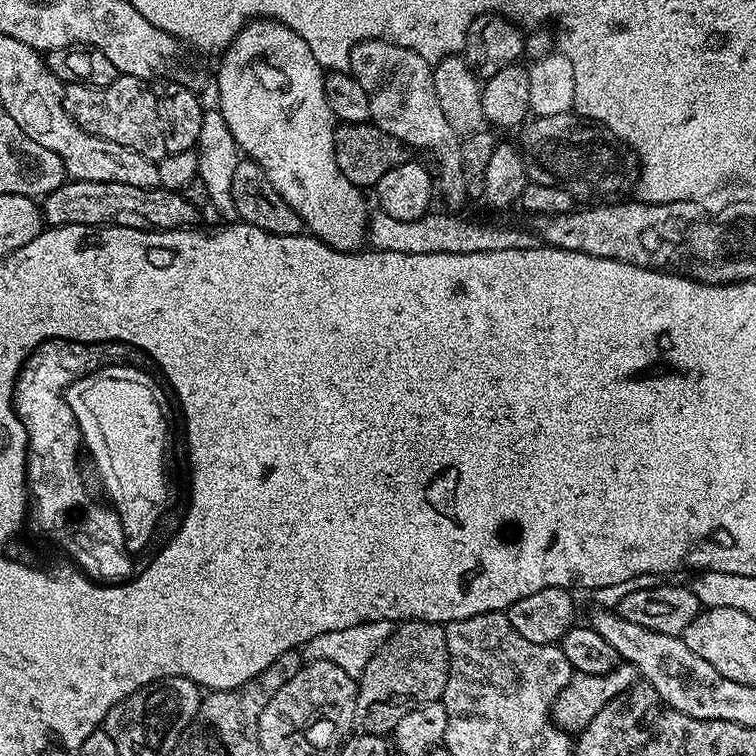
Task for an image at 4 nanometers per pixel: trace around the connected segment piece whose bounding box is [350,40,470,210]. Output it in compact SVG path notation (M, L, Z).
M363 40L352 47L350 71L356 81L366 90L370 98L371 123L384 132L405 134L416 132L420 148L434 153L442 166L438 177L439 195L444 195L443 207L448 210L460 210L470 200L466 190L466 173L462 171L461 133L446 122L442 106L434 94L433 65L422 54L412 48L391 44L389 40Z

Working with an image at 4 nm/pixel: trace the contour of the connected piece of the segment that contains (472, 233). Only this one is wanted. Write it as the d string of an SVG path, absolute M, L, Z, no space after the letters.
M381 210L373 211L368 221L367 243L377 252L398 254L482 254L494 250L530 250L537 247L538 237L531 230L523 232L520 228L467 224L456 217L459 215L439 211L429 211L427 215L414 218L413 221L399 221Z

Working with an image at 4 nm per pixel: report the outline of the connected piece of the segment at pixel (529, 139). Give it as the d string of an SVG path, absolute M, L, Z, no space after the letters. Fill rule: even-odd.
M567 112L529 119L523 125L523 132L524 165L533 184L558 186L577 201L595 206L623 201L640 179L637 157L602 124Z

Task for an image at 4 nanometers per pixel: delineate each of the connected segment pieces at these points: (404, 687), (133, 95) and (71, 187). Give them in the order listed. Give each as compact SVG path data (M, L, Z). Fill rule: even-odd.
M421 620L397 623L358 678L355 723L359 731L373 736L391 733L410 710L443 697L449 674L450 650L441 625Z
M117 75L114 82L105 88L92 88L88 84L64 84L64 109L82 130L94 134L98 138L106 138L110 142L118 142L118 146L126 146L142 154L148 160L160 161L168 154L166 141L162 139L162 126L158 123L157 93L151 92L149 85L133 76Z
M73 179L43 197L42 211L45 225L53 228L81 224L87 228L115 226L143 228L153 232L193 227L198 216L197 208L186 202L183 191L172 191L164 187L126 186L126 182L86 182Z

